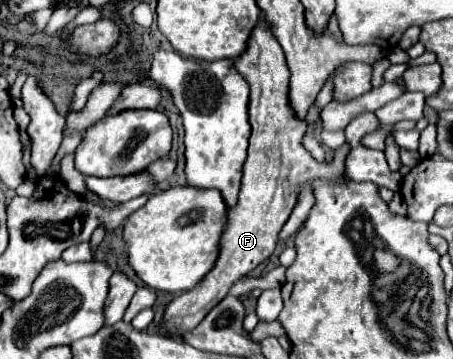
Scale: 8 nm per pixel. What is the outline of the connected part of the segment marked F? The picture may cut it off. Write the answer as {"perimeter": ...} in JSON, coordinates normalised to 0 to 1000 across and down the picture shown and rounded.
{"perimeter":[[[574,53],[561,75],[543,142],[521,164],[521,198],[552,237],[547,320],[556,348],[547,443],[539,454],[534,521],[521,577],[503,588],[503,621],[486,666],[486,705],[455,772],[419,811],[393,822],[375,838],[362,872],[362,928],[402,933],[428,916],[459,866],[494,833],[503,805],[530,772],[561,755],[578,727],[587,727],[614,677],[618,638],[640,604],[653,571],[653,526],[662,510],[684,510],[689,499],[755,499],[759,443],[773,426],[773,404],[762,396],[737,423],[731,454],[702,460],[702,448],[667,409],[667,382],[675,370],[675,343],[653,326],[640,298],[640,198],[627,164],[627,142],[596,86],[592,58]]]}

